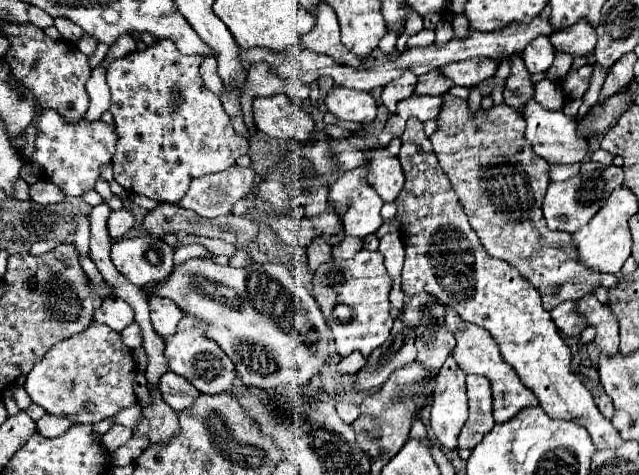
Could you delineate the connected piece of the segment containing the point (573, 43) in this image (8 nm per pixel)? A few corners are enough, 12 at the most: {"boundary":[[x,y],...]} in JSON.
{"boundary":[[579,20],[549,36],[555,52],[585,56],[597,44],[595,28]]}

